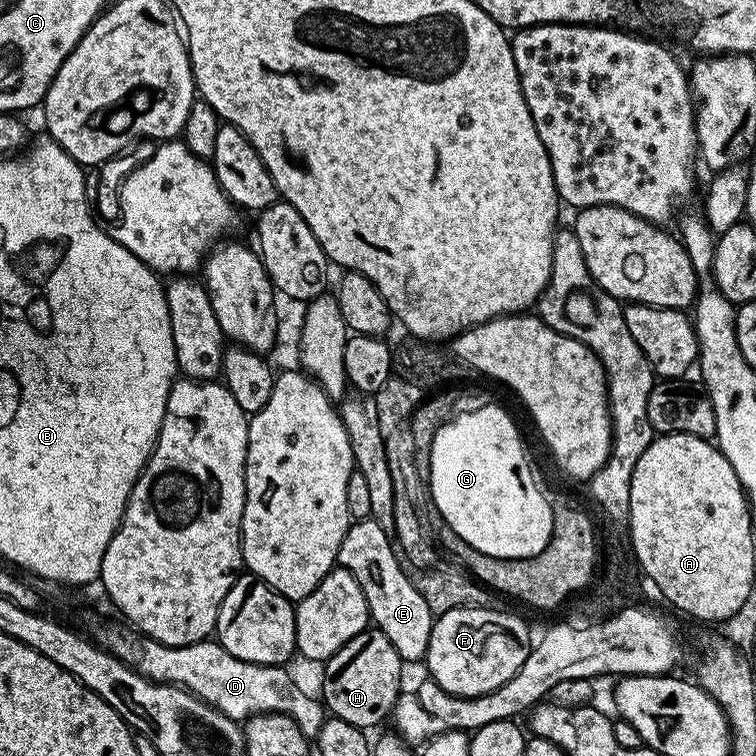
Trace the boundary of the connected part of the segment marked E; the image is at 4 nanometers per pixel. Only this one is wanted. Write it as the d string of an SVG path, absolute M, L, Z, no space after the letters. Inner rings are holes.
M371 518L349 523L336 555L336 564L354 574L358 586L362 586L362 594L366 594L371 623L390 638L390 646L398 650L400 659L405 662L423 661L428 655L434 617L422 594L414 590L388 531Z

